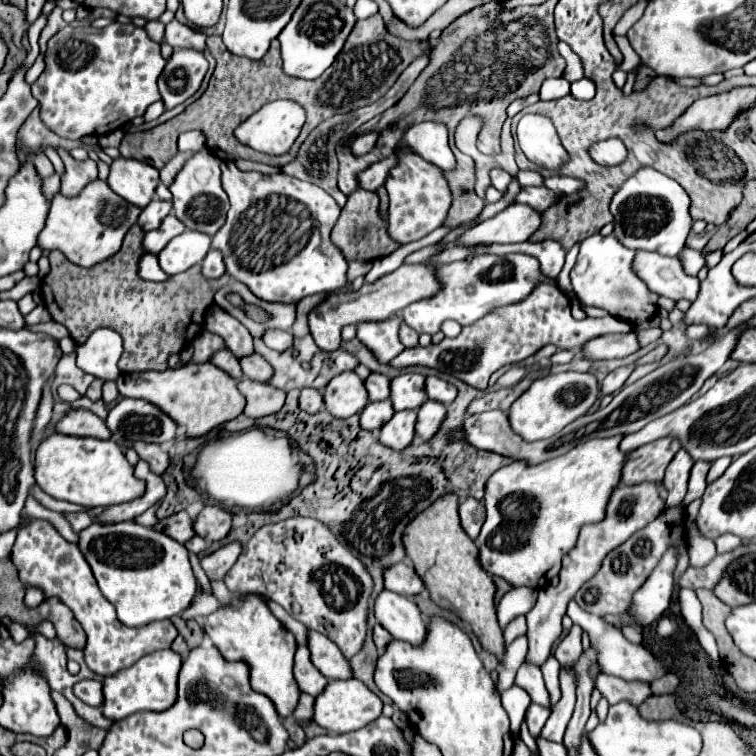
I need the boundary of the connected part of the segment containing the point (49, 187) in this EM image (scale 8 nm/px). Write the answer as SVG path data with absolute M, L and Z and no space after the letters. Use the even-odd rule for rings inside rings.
M53 174L53 176L43 180L43 196L45 196L47 202L51 202L57 192L59 192L59 176Z

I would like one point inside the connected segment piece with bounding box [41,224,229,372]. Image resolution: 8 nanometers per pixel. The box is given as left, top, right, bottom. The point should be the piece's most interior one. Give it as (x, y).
(155, 319)

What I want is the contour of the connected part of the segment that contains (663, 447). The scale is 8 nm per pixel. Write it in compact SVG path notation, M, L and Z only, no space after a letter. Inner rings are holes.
M655 440L653 444L645 444L629 456L623 468L623 482L625 486L635 486L643 482L661 484L665 468L677 454L681 444L677 440Z

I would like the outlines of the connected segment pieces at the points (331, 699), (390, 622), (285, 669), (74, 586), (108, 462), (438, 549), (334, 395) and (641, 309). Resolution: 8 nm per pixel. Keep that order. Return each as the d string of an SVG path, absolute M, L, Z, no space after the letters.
M357 678L333 680L327 684L327 688L321 692L321 696L317 696L317 708L315 708L313 722L317 722L327 732L347 734L347 732L355 732L355 730L371 724L373 720L377 720L381 716L381 710L383 710L383 702L361 680L357 680Z
M381 592L375 600L375 616L385 626L385 630L413 646L419 646L427 638L427 620L413 600L395 592Z
M263 596L233 600L227 608L209 614L203 628L227 660L245 660L251 666L253 690L269 696L281 718L289 718L297 708L301 696L301 690L293 676L293 656L297 644L293 634L271 614Z
M27 516L17 530L17 540L11 548L11 560L25 588L35 586L41 588L45 596L59 598L81 622L83 630L87 632L87 646L83 650L85 662L95 674L109 676L133 666L141 656L171 648L171 642L177 636L177 628L171 624L171 620L157 620L139 628L129 628L117 620L113 604L101 594L79 548L67 542L51 522Z
M51 434L41 442L35 456L35 480L43 492L57 500L73 504L113 506L125 504L145 494L145 482L135 478L133 466L127 462L121 446L113 440L73 438L65 434Z
M445 496L445 500L437 500L433 508L421 512L421 516L417 516L417 520L413 520L413 524L409 524L405 530L405 550L413 560L417 574L423 578L433 602L443 610L455 610L455 614L473 628L473 634L481 642L483 650L491 652L499 662L503 662L505 640L497 620L497 586L479 564L475 542L465 536L459 524L457 506L457 496Z
M343 372L341 376L333 378L325 388L323 400L327 412L339 420L361 414L363 408L369 404L367 388L355 372Z
M593 234L585 238L579 246L579 256L571 270L571 284L579 302L603 308L611 316L625 320L633 326L651 320L657 314L659 294L651 292L649 286L635 274L633 270L635 256L637 252L625 248L613 234L611 236Z

